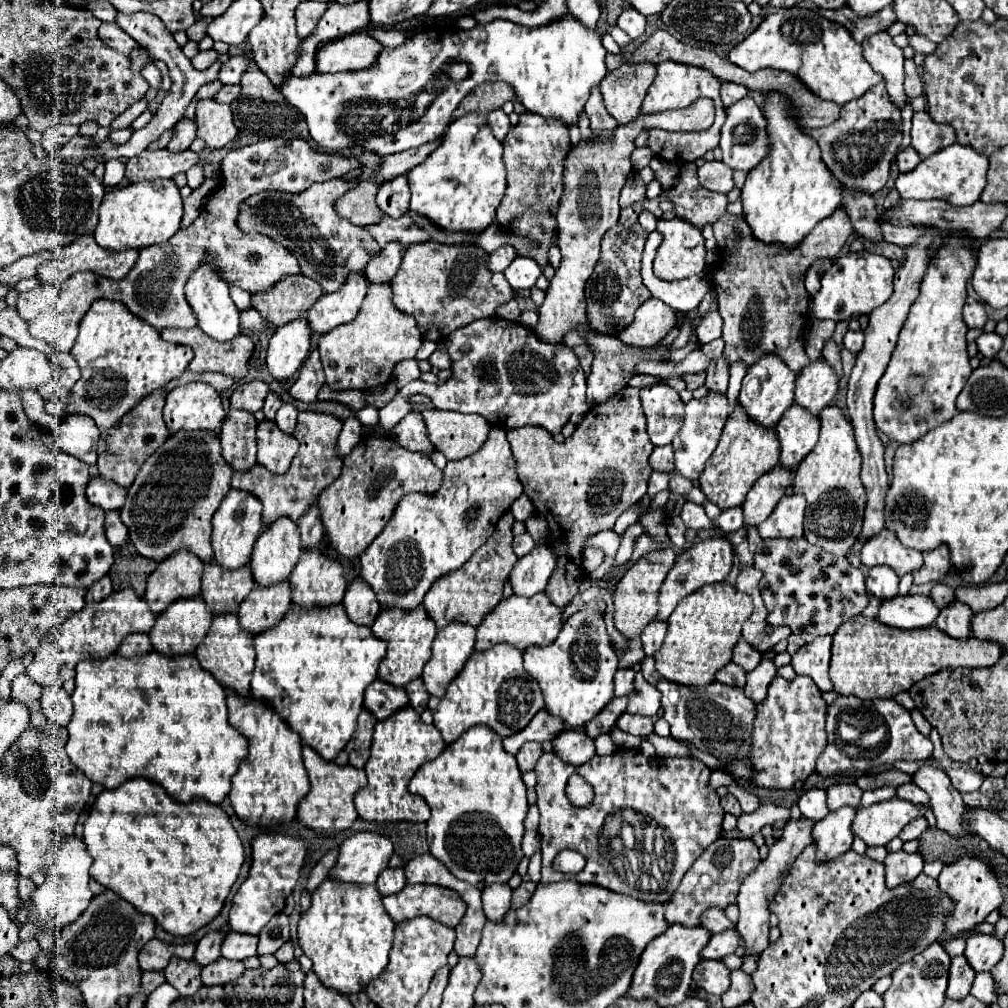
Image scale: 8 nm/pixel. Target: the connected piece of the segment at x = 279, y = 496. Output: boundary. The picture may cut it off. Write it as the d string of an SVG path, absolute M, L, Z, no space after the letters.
M316 411L298 413L298 425L292 437L298 439L300 449L294 455L288 473L276 475L276 473L270 473L264 465L256 463L254 469L248 469L248 473L234 471L232 487L244 489L262 501L264 505L262 521L266 525L282 515L288 515L290 519L298 521L298 517L318 499L320 491L328 487L342 471L342 457L338 457L338 451L336 451L340 431L342 431L342 421L330 413L316 413Z

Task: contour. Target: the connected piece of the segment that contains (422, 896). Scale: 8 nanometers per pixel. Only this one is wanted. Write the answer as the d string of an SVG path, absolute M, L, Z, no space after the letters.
M406 885L400 893L384 897L382 903L396 923L430 915L448 927L456 927L462 921L462 913L466 913L466 903L458 893L434 885Z

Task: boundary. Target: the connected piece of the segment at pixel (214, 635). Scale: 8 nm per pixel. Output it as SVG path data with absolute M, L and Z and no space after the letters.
M218 613L218 615L214 615L208 635L198 645L196 657L198 657L200 665L206 671L210 671L224 687L232 687L238 693L246 695L250 691L250 677L252 677L252 669L254 669L252 639L254 639L252 633L242 631L236 613Z

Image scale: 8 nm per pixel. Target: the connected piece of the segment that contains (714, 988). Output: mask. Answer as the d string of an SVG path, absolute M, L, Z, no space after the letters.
M702 959L694 967L692 979L700 989L706 989L708 993L714 993L714 995L722 995L730 985L728 975L730 975L730 969L726 969L720 961Z

